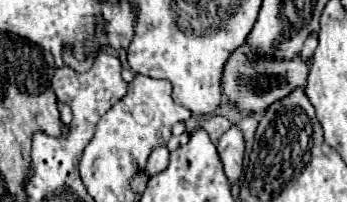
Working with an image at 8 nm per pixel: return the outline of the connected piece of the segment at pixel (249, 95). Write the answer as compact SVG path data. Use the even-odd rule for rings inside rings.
M249 44L239 46L227 60L223 68L221 88L227 96L227 102L241 114L261 114L265 112L273 102L287 98L293 90L307 86L307 74L309 74L311 58L295 56L291 60L285 58L269 58L263 54L255 54Z

